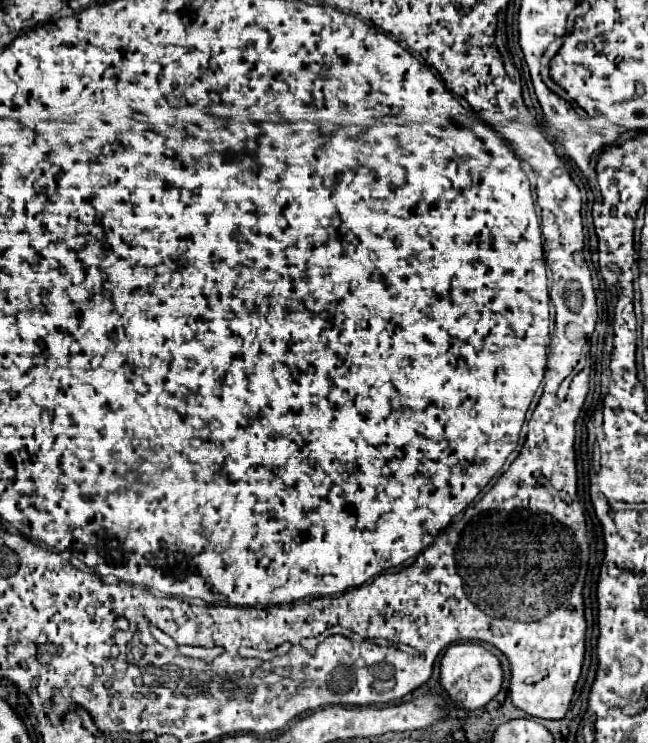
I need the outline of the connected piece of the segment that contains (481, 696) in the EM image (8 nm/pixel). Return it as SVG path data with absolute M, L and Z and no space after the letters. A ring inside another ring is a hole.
M475 643L451 645L441 659L439 687L449 695L451 703L461 705L465 711L475 711L487 705L501 689L501 679L503 679L503 673L497 657L487 649L483 649L481 645L475 645Z

